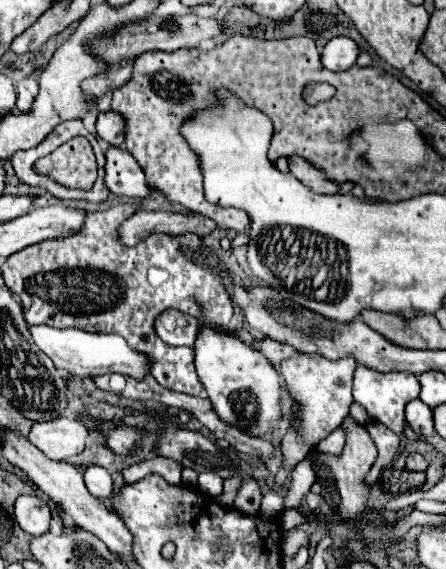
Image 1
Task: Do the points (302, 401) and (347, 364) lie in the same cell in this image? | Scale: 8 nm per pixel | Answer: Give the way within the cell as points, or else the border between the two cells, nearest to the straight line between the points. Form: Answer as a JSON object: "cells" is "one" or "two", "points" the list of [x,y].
{"cells":"one","points":[[321,385]]}

